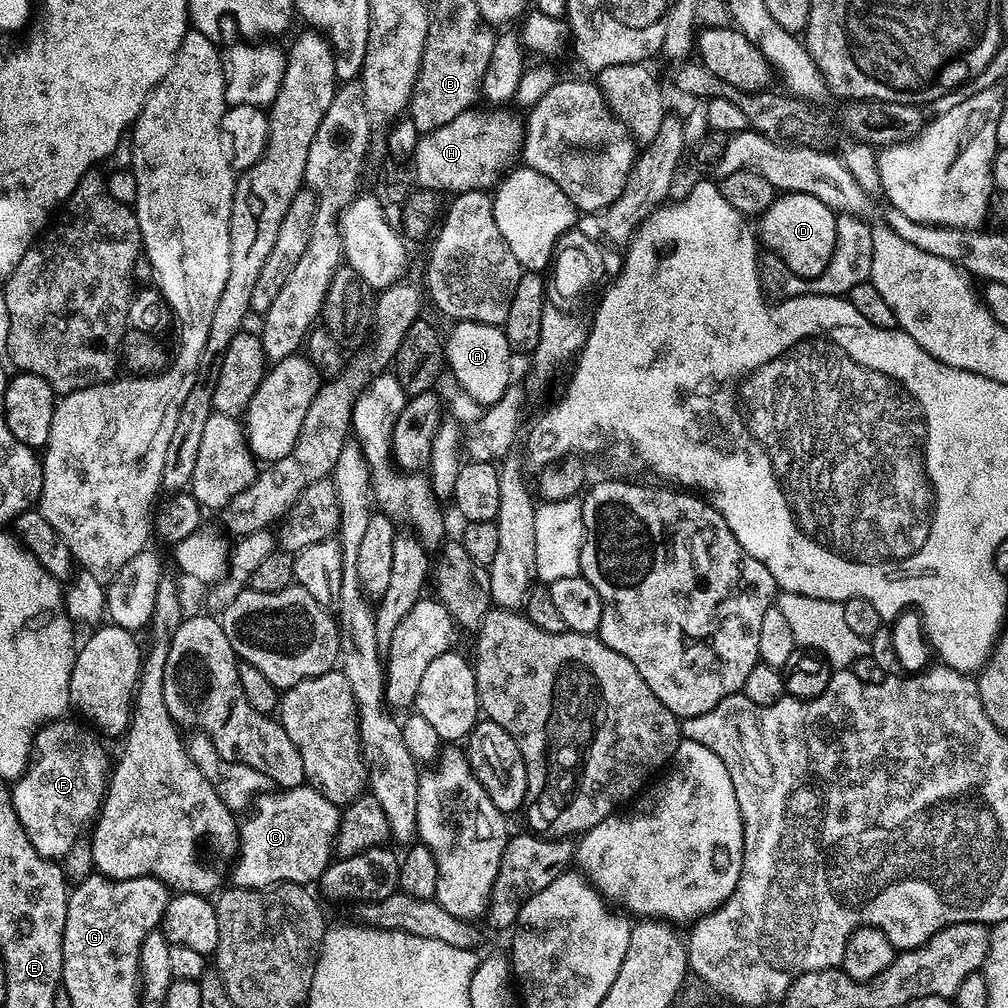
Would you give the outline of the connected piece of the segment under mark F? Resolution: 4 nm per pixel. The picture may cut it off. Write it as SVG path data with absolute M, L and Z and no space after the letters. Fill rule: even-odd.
M68 719L50 720L41 726L32 738L28 766L15 777L10 788L12 809L24 831L24 840L32 843L31 851L35 855L54 861L67 857L68 852L77 847L79 840L76 839L83 834L84 827L86 832L95 821L110 779L110 760L108 764L108 752L100 745L101 737L91 727L83 728L79 719Z

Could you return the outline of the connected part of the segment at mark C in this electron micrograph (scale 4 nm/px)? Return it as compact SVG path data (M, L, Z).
M300 785L297 788L289 788L285 790L273 790L265 792L256 797L251 805L248 817L244 821L240 820L238 824L238 841L240 840L240 857L236 860L236 865L232 868L231 883L237 888L271 888L278 884L302 884L305 886L319 881L320 875L327 870L330 861L334 856L334 841L336 838L336 830L340 825L341 809L337 805L331 804L324 795L314 788L307 785Z

